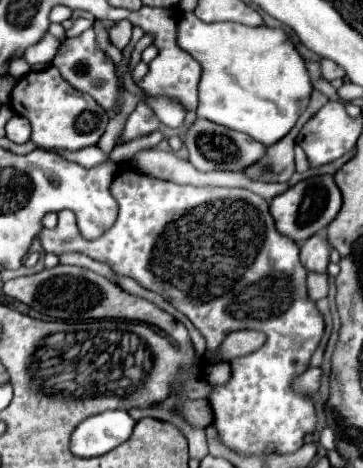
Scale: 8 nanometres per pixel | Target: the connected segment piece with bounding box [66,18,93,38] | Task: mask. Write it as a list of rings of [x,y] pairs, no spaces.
[[[78,18],[74,21],[72,28],[66,31],[66,36],[69,38],[79,36],[82,32],[91,28],[92,25],[93,25],[92,21],[84,18]]]

